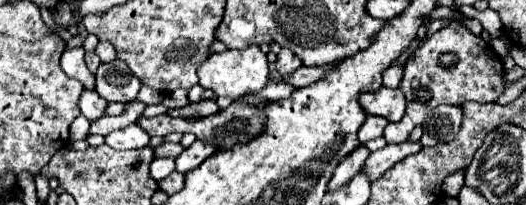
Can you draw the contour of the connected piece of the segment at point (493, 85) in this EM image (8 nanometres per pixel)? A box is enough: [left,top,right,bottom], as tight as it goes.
[385,21,503,143]

